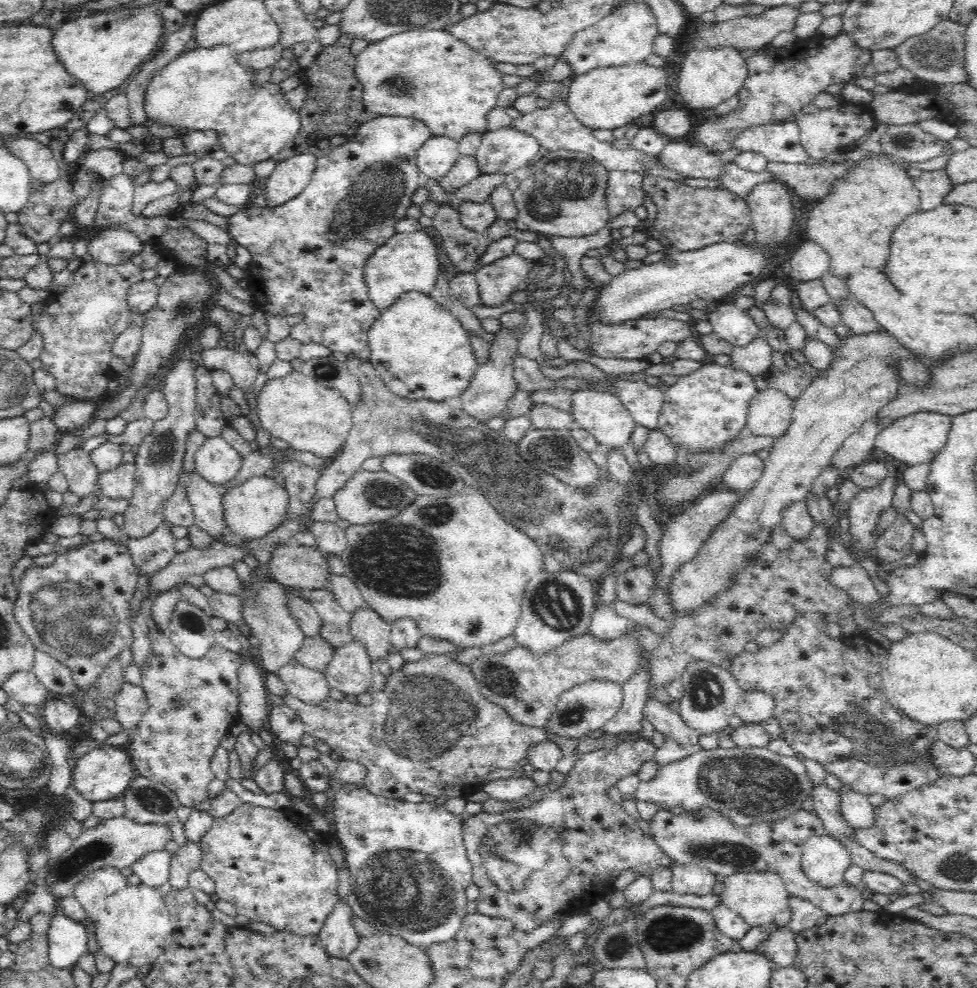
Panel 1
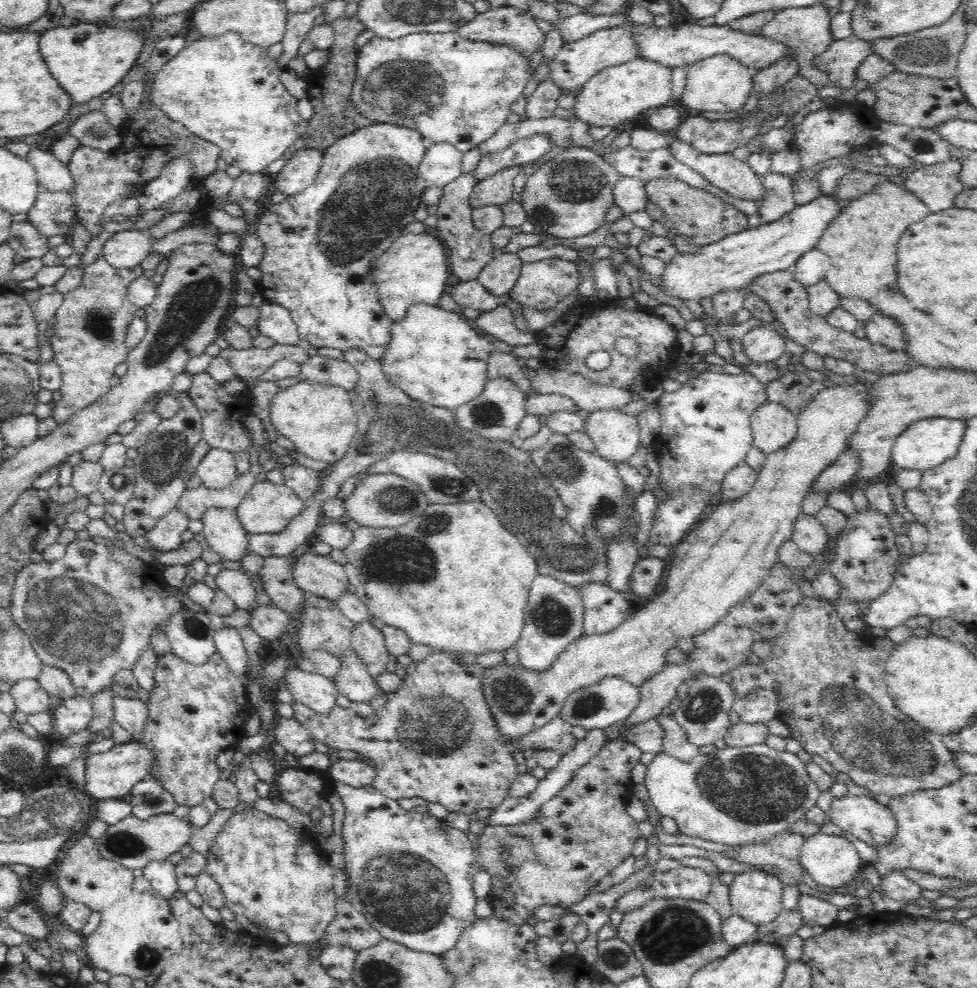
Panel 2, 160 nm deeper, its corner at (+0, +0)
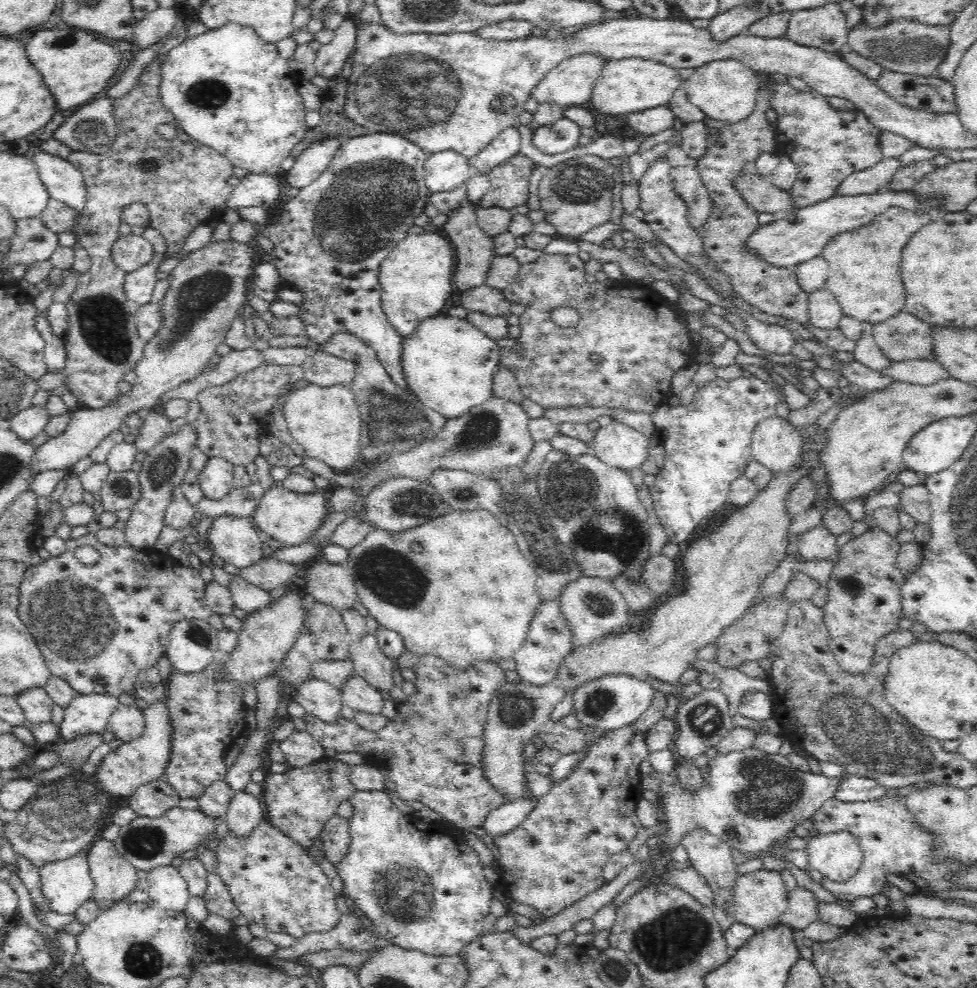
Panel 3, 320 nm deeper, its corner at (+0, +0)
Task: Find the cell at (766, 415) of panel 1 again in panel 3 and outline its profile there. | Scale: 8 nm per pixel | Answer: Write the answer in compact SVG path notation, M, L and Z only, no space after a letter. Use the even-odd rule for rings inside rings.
M778 415L763 420L754 428L752 436L751 453L754 460L771 470L773 476L798 468L802 464L802 450L804 447L804 439L799 431L800 428L794 426L788 419L778 417Z

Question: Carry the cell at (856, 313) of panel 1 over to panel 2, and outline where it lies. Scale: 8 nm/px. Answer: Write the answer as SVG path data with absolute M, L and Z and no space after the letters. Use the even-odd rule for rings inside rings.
M881 313L872 316L864 330L860 329L860 334L872 344L881 344L892 350L906 352L904 328L896 320Z

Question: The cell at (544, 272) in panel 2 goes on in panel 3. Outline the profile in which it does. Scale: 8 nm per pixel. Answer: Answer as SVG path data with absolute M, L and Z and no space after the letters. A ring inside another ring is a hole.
M542 253L542 256L538 258L535 262L524 264L520 266L519 274L506 289L502 292L505 298L511 304L524 304L527 309L519 317L520 318L520 336L515 339L520 348L516 348L518 351L514 351L514 348L508 350L506 348L501 349L501 356L499 358L499 364L505 366L512 371L512 374L516 377L518 385L522 395L528 398L543 409L552 408L569 408L569 407L582 407L590 406L592 408L610 408L610 409L622 409L630 410L632 412L648 412L651 416L656 412L656 409L664 403L667 403L670 399L671 393L671 380L674 374L680 369L684 368L692 362L692 360L697 356L697 337L691 333L688 326L685 324L683 317L678 313L678 311L669 303L666 299L661 297L658 293L655 293L652 287L644 285L643 283L636 281L623 282L618 281L604 281L596 282L594 284L589 284L587 282L587 275L584 269L585 263L580 260L579 256L576 254L546 254ZM560 306L570 306L576 308L580 314L580 321L577 326L573 328L562 328L558 327L554 321L552 321L551 313L554 308ZM597 354L601 356L601 361L599 363L594 363L592 361L592 356Z

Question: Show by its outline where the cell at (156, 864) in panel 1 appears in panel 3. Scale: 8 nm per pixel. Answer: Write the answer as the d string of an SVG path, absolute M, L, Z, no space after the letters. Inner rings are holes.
M170 864L158 866L148 873L149 899L164 910L184 912L191 894L179 870Z

